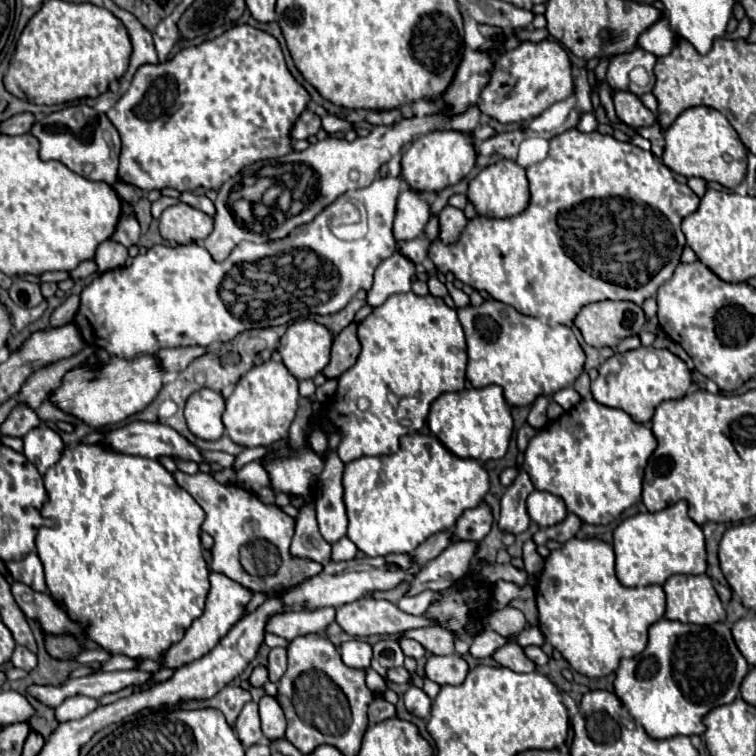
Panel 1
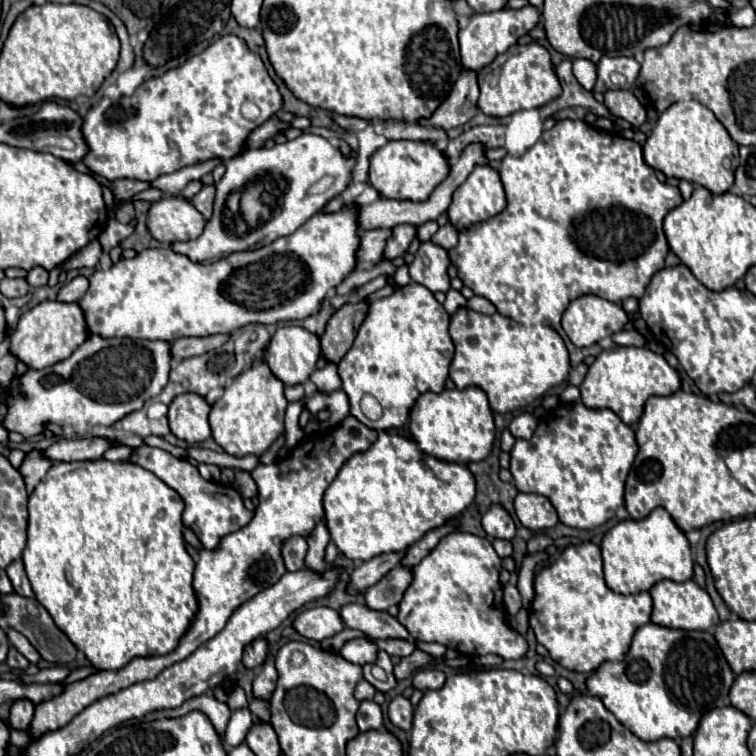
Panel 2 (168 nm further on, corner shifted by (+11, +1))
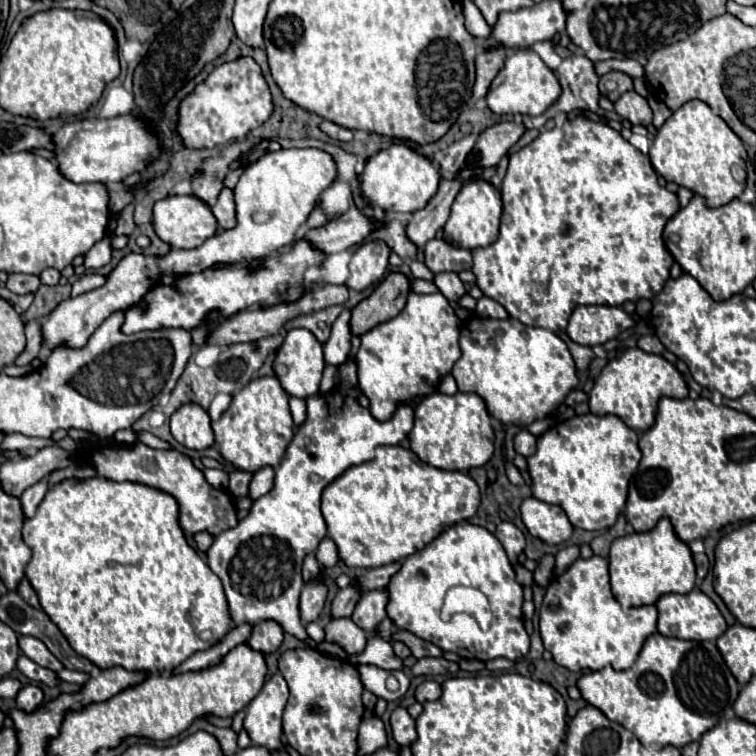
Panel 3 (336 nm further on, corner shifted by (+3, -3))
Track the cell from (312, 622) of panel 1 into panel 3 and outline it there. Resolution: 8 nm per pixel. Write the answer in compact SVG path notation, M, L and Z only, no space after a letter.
M348 617L348 619L330 619L324 627L326 641L340 645L348 655L360 653L366 645L366 633Z

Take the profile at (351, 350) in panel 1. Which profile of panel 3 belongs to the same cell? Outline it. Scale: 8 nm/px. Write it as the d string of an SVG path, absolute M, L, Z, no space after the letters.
M390 273L370 297L360 301L352 309L350 331L352 335L364 335L366 331L374 329L380 323L394 319L410 293L410 281L400 273Z

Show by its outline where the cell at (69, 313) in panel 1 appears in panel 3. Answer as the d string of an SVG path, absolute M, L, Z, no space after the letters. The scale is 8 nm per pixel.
M85 273L80 279L76 279L76 281L72 283L72 297L82 295L82 293L88 293L88 291L92 291L92 289L98 289L98 287L102 287L104 283L106 283L106 275Z

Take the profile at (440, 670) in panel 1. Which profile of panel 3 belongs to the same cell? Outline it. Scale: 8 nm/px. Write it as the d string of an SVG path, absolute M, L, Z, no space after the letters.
M424 681L424 683L418 685L418 689L416 689L416 701L420 701L420 703L440 699L440 695L442 695L442 687L440 687L440 683L436 683L436 681Z

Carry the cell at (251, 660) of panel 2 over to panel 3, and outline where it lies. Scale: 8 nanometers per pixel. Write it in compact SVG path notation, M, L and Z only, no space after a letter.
M260 621L252 629L248 645L254 651L262 653L262 655L270 655L270 653L276 653L280 649L282 635L284 635L284 631L280 629L278 623L274 623L274 621Z

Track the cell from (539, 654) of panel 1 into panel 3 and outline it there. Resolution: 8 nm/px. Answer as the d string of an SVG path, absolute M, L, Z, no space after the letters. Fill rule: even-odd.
M456 523L448 531L440 533L432 543L424 549L416 551L404 559L402 569L390 579L388 585L390 603L386 607L388 617L394 621L398 629L406 629L418 635L424 641L434 643L442 651L458 653L464 659L480 659L490 661L496 657L506 659L520 659L530 651L530 637L524 631L522 621L522 587L514 579L514 569L506 557L502 543L484 527L470 525L470 523ZM452 587L474 587L480 589L490 605L492 605L492 627L482 631L480 627L466 627L466 615L452 617L450 623L440 619L442 605L432 603L432 593L446 595Z

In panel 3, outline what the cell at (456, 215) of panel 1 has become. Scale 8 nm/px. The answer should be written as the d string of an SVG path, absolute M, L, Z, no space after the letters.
M444 271L444 273L436 273L432 283L440 289L440 293L442 293L448 301L458 301L458 299L466 293L464 283L460 281L458 273L454 273L454 271L450 271L450 273L448 273L448 271Z

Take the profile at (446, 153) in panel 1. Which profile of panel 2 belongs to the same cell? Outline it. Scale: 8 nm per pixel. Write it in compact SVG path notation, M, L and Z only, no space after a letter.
M388 141L384 147L376 149L370 157L368 183L386 199L408 199L408 201L426 201L434 187L446 179L450 167L444 153L434 145L422 141Z

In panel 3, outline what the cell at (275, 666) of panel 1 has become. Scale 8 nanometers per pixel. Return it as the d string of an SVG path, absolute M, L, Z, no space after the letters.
M280 673L272 675L260 693L250 701L244 729L250 739L270 751L282 749L282 711L288 703L288 685Z

